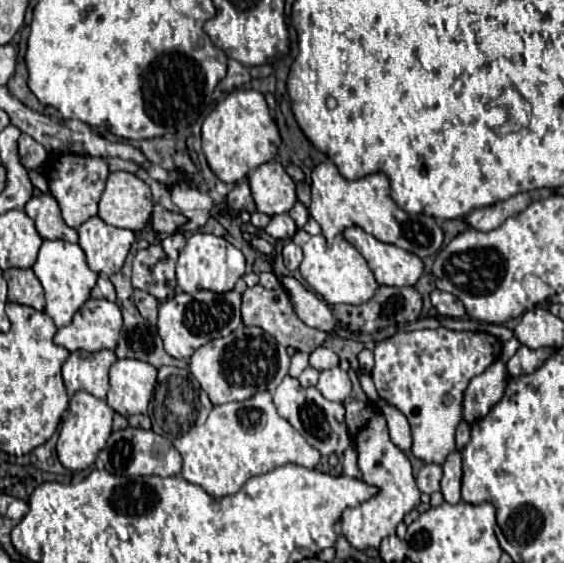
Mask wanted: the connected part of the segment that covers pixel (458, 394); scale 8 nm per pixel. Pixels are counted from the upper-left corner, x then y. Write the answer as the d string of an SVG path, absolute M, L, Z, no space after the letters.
M447 328L397 332L375 346L375 368L371 372L371 378L379 396L407 416L413 432L411 452L415 458L441 464L447 454L455 450L455 428L461 422L463 392L473 376L485 372L495 360L499 360L501 350L501 340L487 332L453 332Z

